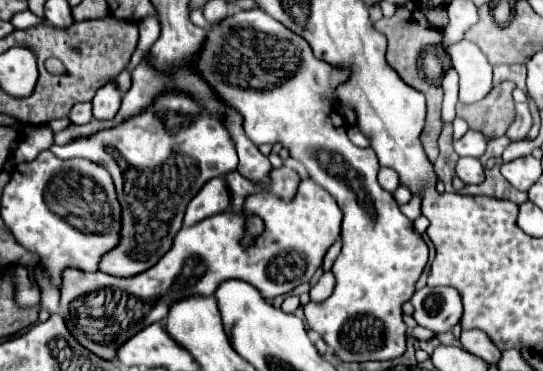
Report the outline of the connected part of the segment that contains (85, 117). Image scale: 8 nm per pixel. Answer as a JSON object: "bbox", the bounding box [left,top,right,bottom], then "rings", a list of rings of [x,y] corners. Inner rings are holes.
{"bbox":[69,103,93,125],"rings":[[[77,103],[77,105],[73,105],[73,109],[69,113],[69,119],[71,119],[73,125],[85,125],[85,123],[89,123],[93,119],[93,115],[91,115],[91,103]]]}

